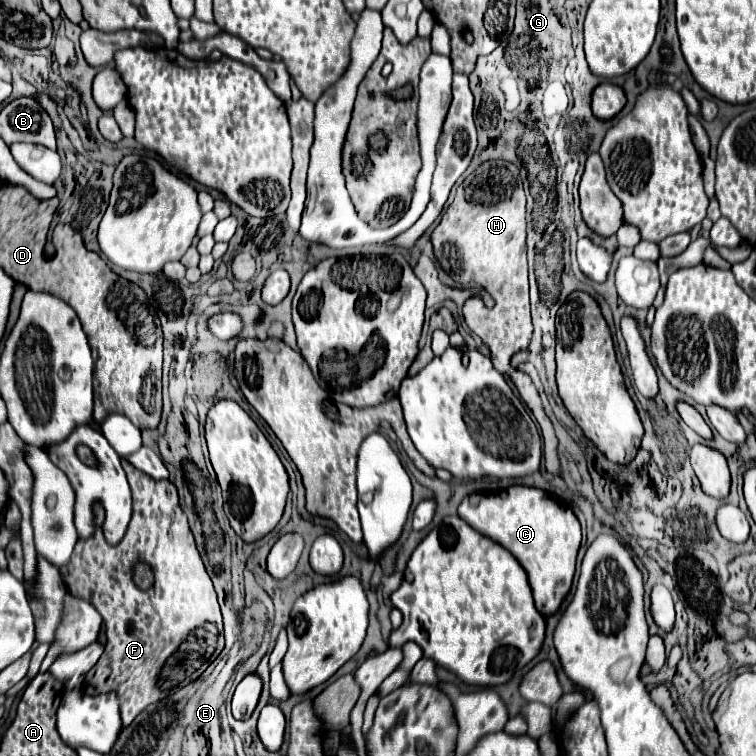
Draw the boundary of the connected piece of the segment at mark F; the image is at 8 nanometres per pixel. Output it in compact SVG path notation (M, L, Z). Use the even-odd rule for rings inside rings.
M123 460L123 470L127 472L127 480L133 492L133 518L129 524L129 530L125 538L111 546L107 540L103 540L103 532L95 532L87 540L79 540L73 556L69 560L67 574L73 580L75 594L93 606L97 606L97 612L103 616L105 622L105 636L107 644L105 650L95 664L89 680L87 680L87 692L91 696L97 694L119 694L119 708L121 708L121 728L129 726L135 716L145 710L149 704L155 704L165 698L165 692L157 688L157 676L161 670L161 662L165 662L173 652L177 652L177 646L197 628L203 624L217 624L221 622L221 612L217 604L217 594L213 590L211 578L205 572L203 560L197 552L193 534L187 524L187 516L183 514L177 498L177 490L169 480L153 480L145 472L131 466L131 462ZM137 562L149 564L153 568L155 582L149 590L141 590L133 582L133 568Z

